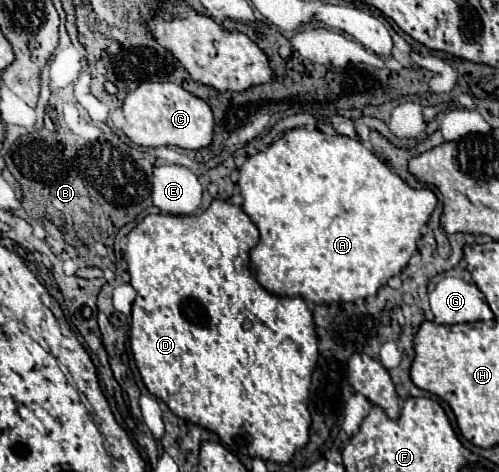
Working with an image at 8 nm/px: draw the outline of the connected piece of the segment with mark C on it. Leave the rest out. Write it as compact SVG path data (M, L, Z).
M143 83L125 97L121 111L125 115L121 131L141 147L175 145L181 149L201 149L213 139L213 113L209 105L175 83Z

